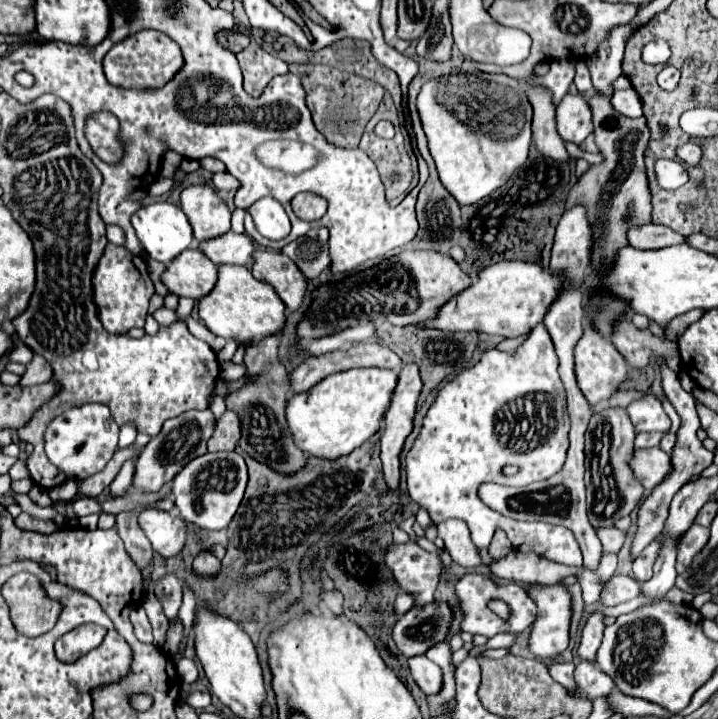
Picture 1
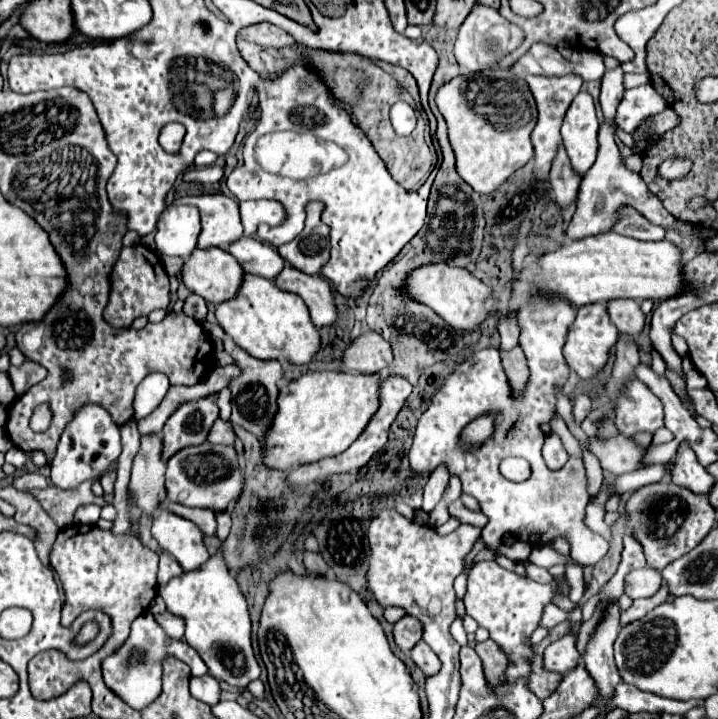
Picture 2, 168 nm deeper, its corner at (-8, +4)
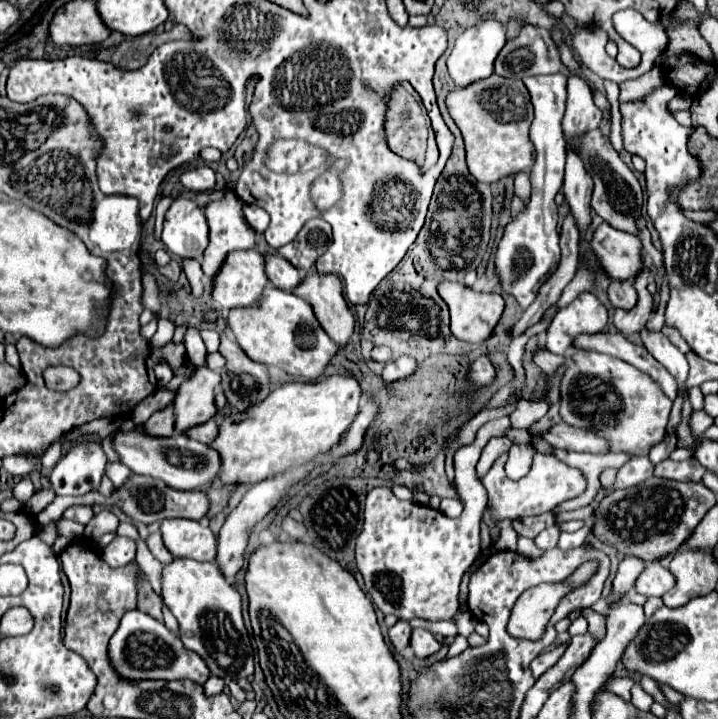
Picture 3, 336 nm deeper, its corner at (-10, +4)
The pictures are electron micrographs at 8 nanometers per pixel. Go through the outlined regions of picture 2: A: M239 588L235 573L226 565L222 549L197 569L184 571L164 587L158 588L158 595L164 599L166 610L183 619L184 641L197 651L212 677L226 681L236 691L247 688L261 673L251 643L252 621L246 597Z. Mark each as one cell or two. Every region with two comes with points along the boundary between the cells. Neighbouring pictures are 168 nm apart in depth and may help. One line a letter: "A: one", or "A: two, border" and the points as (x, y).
A: one

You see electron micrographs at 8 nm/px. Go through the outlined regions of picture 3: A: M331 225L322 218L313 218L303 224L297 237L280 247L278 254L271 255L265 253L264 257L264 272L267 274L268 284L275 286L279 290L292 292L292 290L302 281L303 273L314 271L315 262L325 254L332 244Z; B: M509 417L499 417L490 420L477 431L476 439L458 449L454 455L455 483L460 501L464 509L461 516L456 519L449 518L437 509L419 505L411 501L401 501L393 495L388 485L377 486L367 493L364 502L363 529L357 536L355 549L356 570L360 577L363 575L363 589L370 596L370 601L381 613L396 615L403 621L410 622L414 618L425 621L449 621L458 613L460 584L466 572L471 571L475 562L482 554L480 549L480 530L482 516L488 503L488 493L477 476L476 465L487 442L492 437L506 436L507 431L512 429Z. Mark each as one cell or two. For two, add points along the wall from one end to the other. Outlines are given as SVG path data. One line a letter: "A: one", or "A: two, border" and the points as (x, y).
A: two, border (277, 254), (282, 255), (302, 273)
B: one

